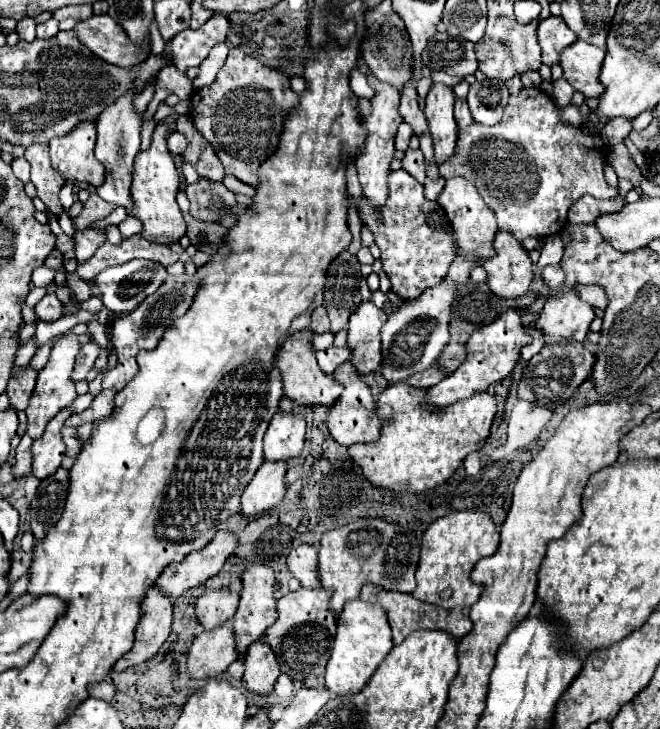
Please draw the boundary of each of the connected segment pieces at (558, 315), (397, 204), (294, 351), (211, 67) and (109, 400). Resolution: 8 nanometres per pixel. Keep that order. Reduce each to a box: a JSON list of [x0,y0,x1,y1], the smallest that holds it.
[[534,287,596,345],[362,169,456,299],[276,331,342,407],[194,43,228,89],[66,389,116,427]]

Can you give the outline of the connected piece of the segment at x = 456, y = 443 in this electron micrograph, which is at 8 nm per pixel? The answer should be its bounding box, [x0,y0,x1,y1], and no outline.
[348,381,496,493]

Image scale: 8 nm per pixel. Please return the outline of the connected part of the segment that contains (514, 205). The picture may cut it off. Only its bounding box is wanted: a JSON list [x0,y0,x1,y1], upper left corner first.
[440,87,618,241]

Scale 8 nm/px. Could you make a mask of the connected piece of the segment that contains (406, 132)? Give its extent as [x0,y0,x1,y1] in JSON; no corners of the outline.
[396,123,412,151]

